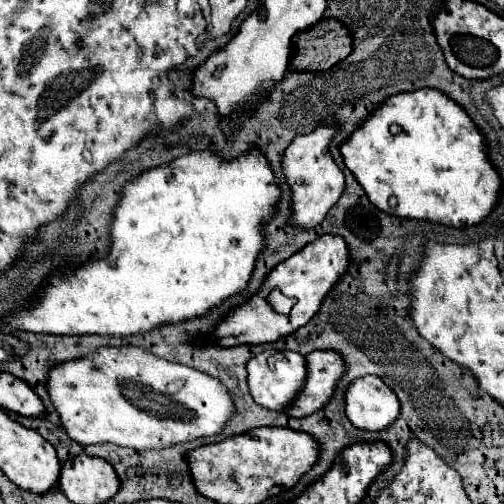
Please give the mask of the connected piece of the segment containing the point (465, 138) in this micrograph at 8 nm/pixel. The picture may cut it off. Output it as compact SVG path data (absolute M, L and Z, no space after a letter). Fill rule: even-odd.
M434 88L400 92L398 96L390 96L390 100L378 104L372 116L368 116L340 144L340 154L344 158L344 166L354 174L366 196L380 210L394 216L430 220L454 228L464 228L484 220L492 212L500 194L500 176L488 160L484 136L454 100ZM394 122L404 128L402 134L390 132L390 124ZM390 198L396 200L396 206L390 206Z

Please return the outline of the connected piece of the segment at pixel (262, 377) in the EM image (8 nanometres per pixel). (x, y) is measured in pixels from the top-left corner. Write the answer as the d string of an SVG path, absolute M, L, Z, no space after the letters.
M262 352L248 360L248 388L260 406L268 410L284 410L290 400L298 394L298 388L302 388L302 380L306 378L306 360L298 352L284 352L284 358L276 362L276 368L272 370L268 366L270 352Z

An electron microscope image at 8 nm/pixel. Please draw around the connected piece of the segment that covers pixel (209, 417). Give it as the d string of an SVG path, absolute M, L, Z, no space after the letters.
M104 346L94 352L88 352L82 358L54 364L48 370L46 390L60 416L64 432L80 444L112 442L120 446L130 446L134 450L166 448L170 444L222 432L224 424L234 412L232 398L216 378L202 374L194 368L168 362L138 346Z

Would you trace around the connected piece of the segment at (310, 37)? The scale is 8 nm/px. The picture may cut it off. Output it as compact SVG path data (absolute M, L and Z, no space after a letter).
M320 20L292 40L294 54L288 68L292 72L322 72L344 60L352 52L350 32L336 20Z

